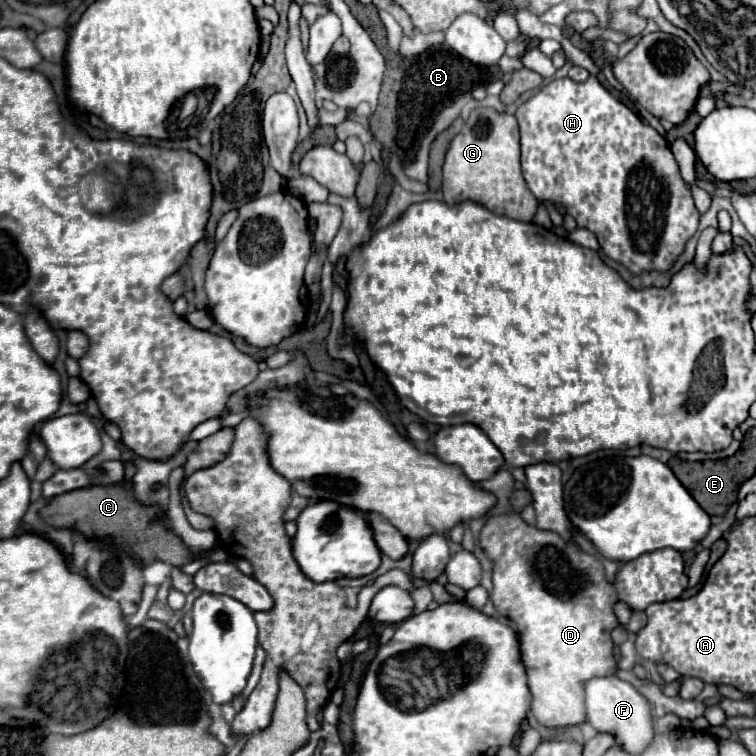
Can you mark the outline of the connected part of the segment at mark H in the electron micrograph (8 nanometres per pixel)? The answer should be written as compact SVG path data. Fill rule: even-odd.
M589 76L585 82L573 82L571 78L551 80L533 98L529 98L527 102L523 102L519 106L519 110L515 112L515 118L517 118L519 130L521 130L521 168L523 168L523 178L525 178L529 190L535 194L537 200L549 200L553 204L565 206L567 214L571 214L577 220L577 226L583 226L583 228L591 230L597 236L597 240L601 244L601 250L609 258L625 264L633 274L639 274L643 270L667 270L667 268L671 268L671 264L675 262L675 258L683 252L685 242L695 234L695 230L699 226L699 212L697 212L697 208L693 204L689 186L683 182L683 178L679 174L679 166L677 166L677 162L673 158L673 152L669 150L667 140L661 134L657 134L655 128L651 128L649 124L645 124L623 102L619 102L617 98L613 98L597 82L595 76Z

